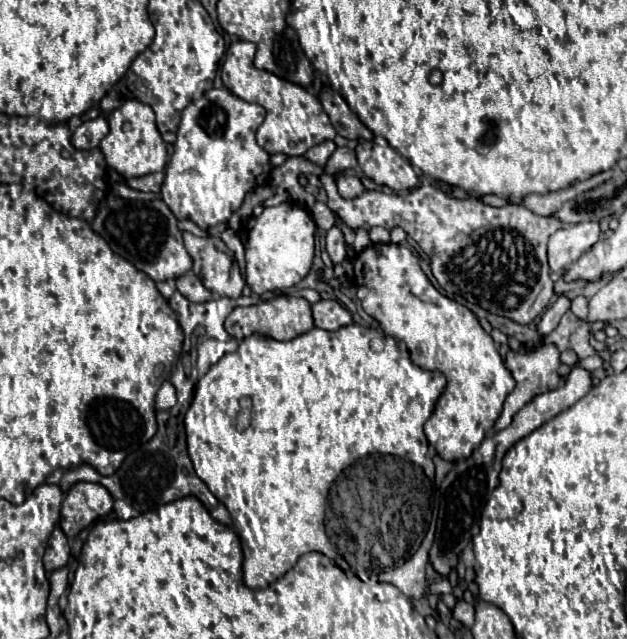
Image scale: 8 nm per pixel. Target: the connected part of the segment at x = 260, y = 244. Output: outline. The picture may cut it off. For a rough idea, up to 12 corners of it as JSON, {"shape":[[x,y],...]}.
{"shape":[[297,202],[263,208],[243,236],[255,294],[301,282],[315,222]]}

